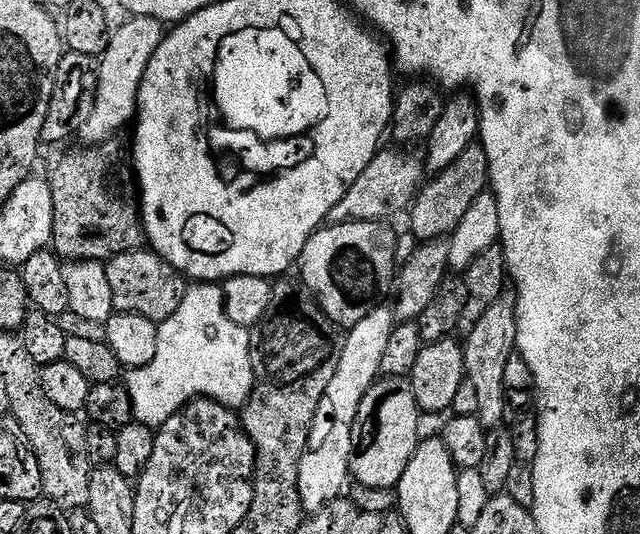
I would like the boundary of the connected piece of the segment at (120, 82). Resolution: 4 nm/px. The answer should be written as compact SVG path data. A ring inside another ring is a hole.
M148 16L128 18L120 29L113 31L108 37L108 48L98 60L96 74L96 101L92 107L90 118L79 130L78 136L85 145L102 144L111 140L124 127L133 123L136 114L136 99L142 86L142 78L146 66L150 66L150 58L154 58L154 50L164 41L166 35L161 21L151 20Z

